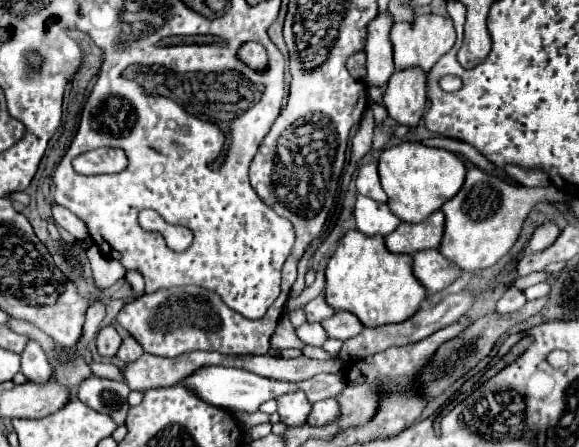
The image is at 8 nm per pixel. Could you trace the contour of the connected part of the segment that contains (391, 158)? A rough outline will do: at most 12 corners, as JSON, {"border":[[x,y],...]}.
{"border":[[422,142],[382,150],[392,212],[422,222],[458,194],[462,156]]}

